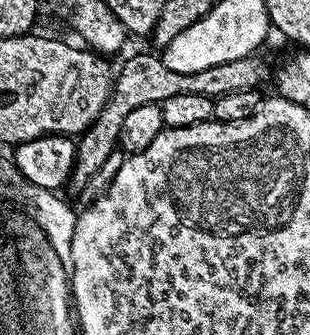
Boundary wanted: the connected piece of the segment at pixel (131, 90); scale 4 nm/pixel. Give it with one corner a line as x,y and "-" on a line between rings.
137,53
122,63
121,69
116,70
113,82
113,92
110,93
103,111
93,121
92,125
85,128
77,141
77,162
73,164
73,176
69,178
68,188
82,191
87,187
88,180
103,167
111,156
111,151
118,149
120,129
123,121
131,111
144,104
160,105
175,95
207,95
208,97
222,97
231,91
243,91
244,89
257,89
271,77
271,69
265,66
261,55
235,59
231,63
215,63
215,67
207,67
207,71
195,71
184,73
183,71
171,71
167,67
164,56
153,53

